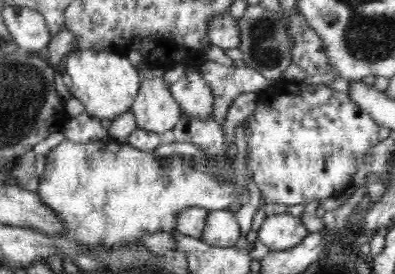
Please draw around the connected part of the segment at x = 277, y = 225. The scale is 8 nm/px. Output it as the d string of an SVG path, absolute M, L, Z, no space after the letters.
M288 212L267 215L257 231L259 239L270 251L293 249L308 237L302 220Z

